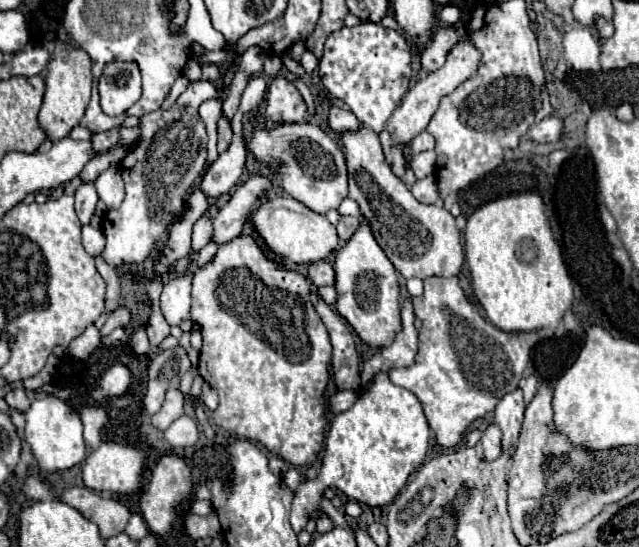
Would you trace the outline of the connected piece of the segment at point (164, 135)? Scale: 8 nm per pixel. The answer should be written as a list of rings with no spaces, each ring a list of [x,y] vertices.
[[[194,81],[168,111],[158,109],[140,117],[142,143],[130,147],[128,155],[122,159],[126,199],[118,209],[108,211],[102,223],[106,235],[102,259],[110,267],[144,263],[154,249],[156,239],[178,219],[178,215],[182,215],[188,189],[206,167],[208,135],[198,115],[198,107],[212,97],[218,99],[220,95],[210,81]]]

